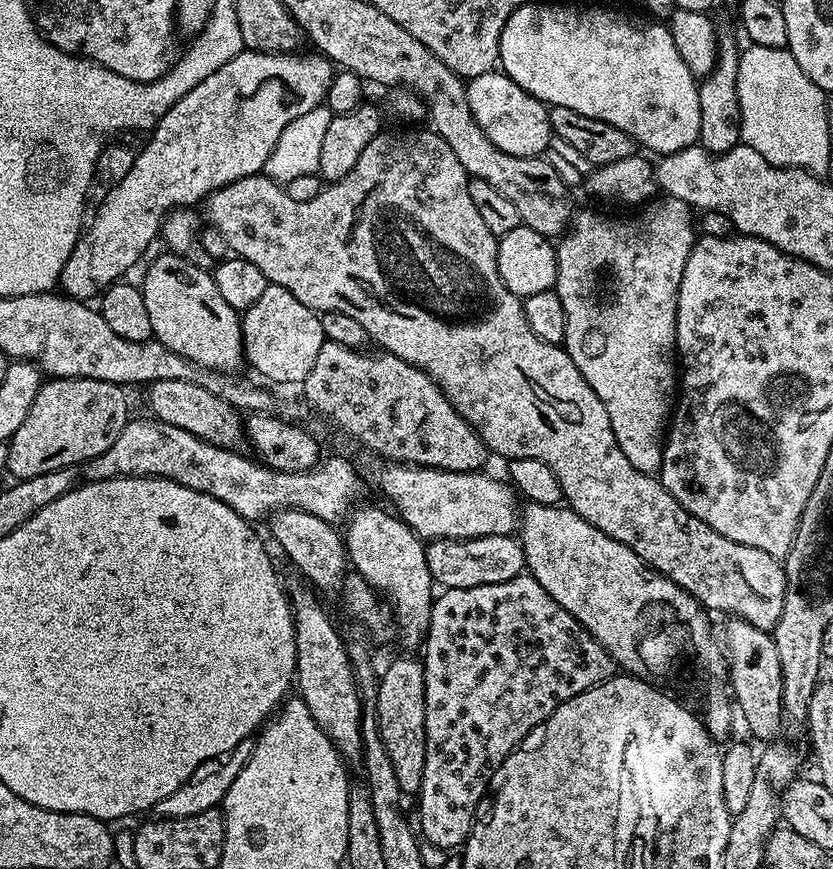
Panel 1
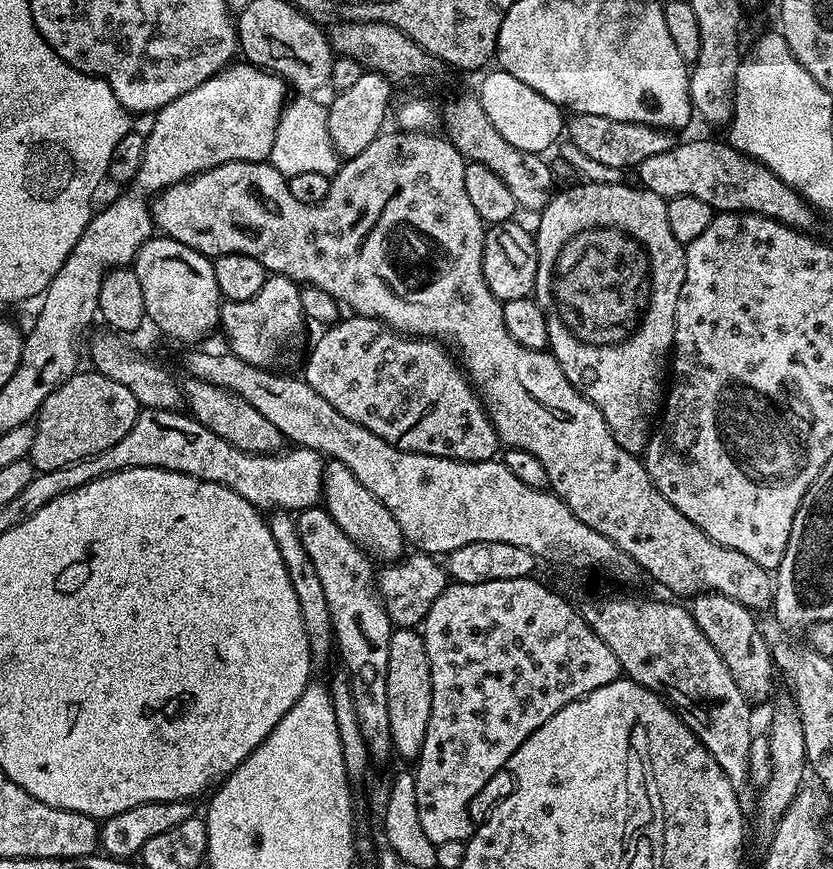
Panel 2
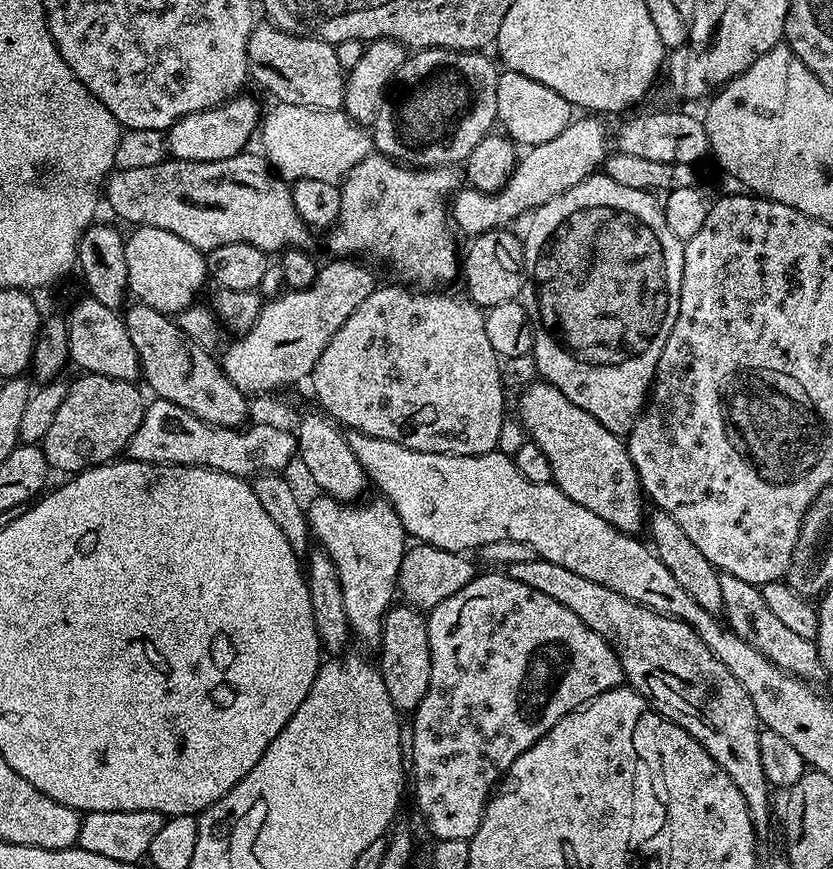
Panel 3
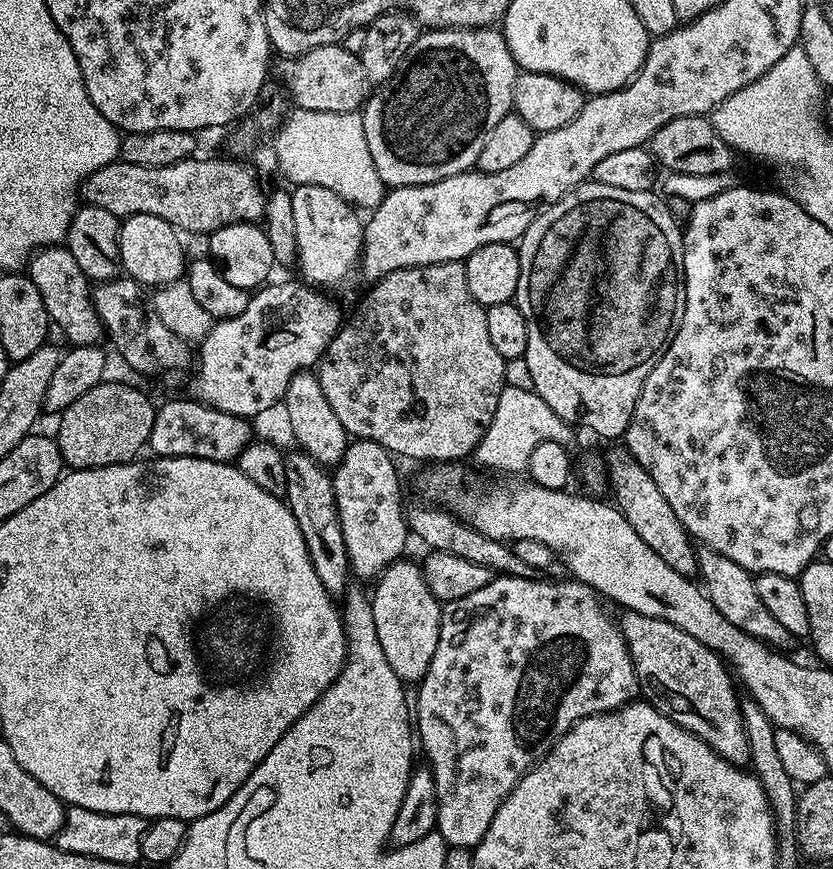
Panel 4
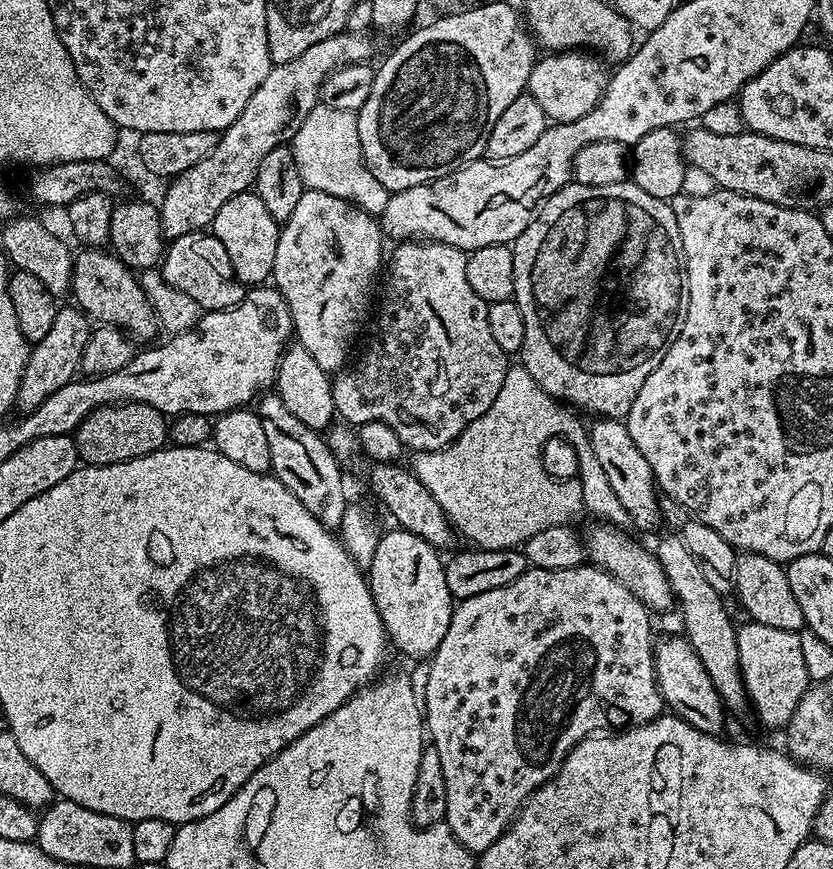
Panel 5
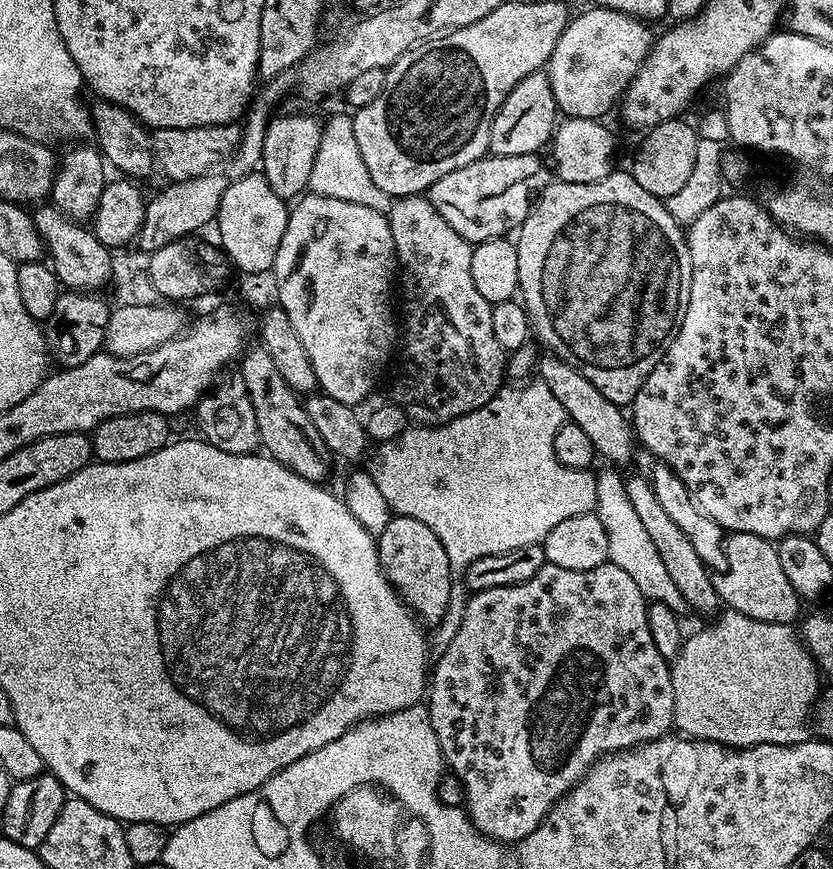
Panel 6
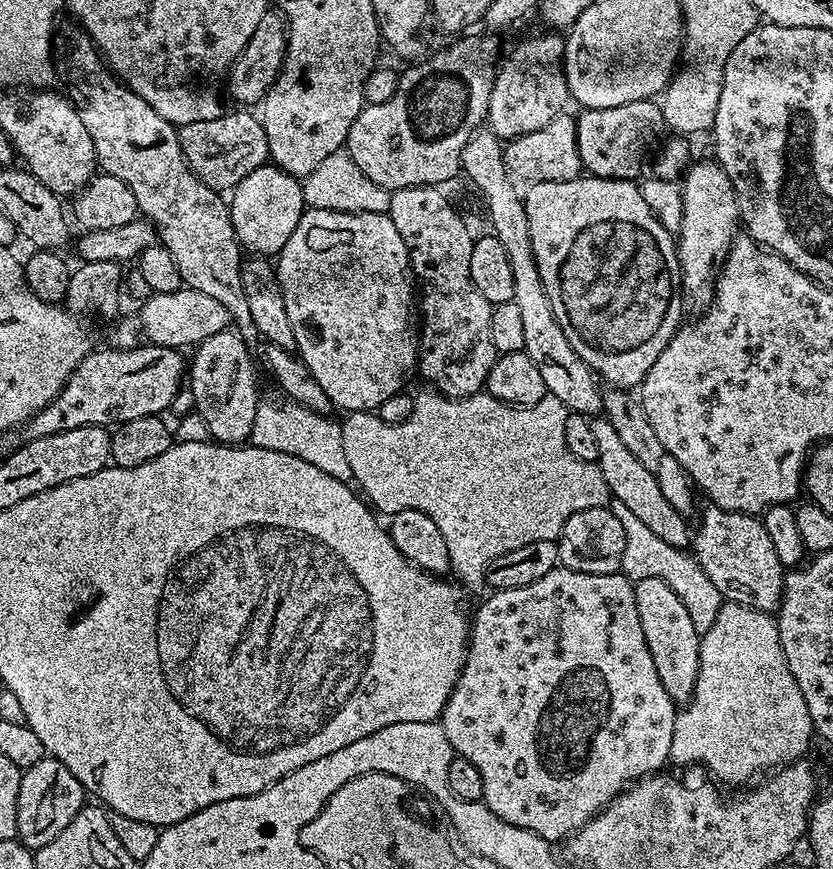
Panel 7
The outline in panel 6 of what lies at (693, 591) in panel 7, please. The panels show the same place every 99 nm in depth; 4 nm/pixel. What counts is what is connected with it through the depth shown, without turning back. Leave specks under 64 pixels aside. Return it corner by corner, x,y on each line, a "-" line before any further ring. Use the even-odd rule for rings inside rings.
608,466
605,469
605,472
595,473
596,507
594,511
596,517
602,522
602,527
606,529
610,563
618,566
618,570
630,574
630,578
634,578
634,583
638,586
638,590
642,590
645,600
666,606
677,614
687,613
689,607
686,598
682,598
678,586
670,578
670,573
667,572
666,565
654,546
654,538
650,538
650,534
642,526
642,521
626,495
625,479
616,473
619,471
615,467

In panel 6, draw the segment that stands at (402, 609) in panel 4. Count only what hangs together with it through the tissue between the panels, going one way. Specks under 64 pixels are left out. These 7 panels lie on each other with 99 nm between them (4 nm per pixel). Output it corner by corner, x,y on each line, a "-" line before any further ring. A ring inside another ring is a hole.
393,515
386,530
382,530
376,540
376,549
380,569
413,613
425,625
434,626
439,622
442,614
446,614
446,606
450,602
454,573
450,558
446,558
446,549
442,547
442,542
438,542
438,534
434,534
426,522
418,522
418,518

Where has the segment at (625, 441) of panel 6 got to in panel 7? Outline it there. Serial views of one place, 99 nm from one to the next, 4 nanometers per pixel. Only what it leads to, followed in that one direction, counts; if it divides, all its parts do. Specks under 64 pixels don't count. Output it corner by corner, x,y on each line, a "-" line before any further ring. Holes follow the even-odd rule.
475,132
470,142
466,142
460,166
463,175
468,175
476,183
476,188
488,207
488,220
492,223
491,235
502,242
510,258
510,270
514,270
512,301
518,306
523,323
523,352
542,374
547,395
558,398
558,402
562,402
569,413
585,418
595,417
602,409
602,388
592,369
586,366
586,362
582,362
582,358
578,358
578,354
574,354
574,346
566,342
566,334
562,334
562,326
558,326
558,318
554,318
550,298
546,298
546,290
542,286
542,280
538,278
522,192
515,188
517,185
504,164
504,144
492,132

